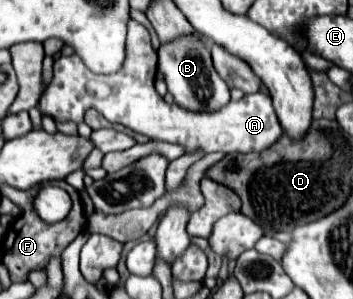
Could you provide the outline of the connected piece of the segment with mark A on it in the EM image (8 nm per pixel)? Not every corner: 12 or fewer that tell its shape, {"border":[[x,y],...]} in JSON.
{"border":[[129,20],[127,60],[59,56],[39,110],[89,108],[185,154],[251,152],[283,130],[267,94],[189,112],[155,92],[157,52]]}

